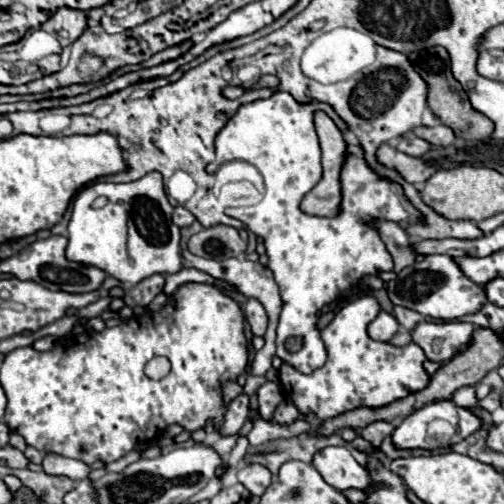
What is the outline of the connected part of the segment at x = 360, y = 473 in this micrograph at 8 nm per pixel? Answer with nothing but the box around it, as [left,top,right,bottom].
[313,446,371,490]

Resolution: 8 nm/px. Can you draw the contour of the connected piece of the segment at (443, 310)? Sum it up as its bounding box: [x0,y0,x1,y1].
[387,256,485,322]

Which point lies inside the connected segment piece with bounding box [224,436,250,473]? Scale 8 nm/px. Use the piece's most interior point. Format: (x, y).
(231, 462)

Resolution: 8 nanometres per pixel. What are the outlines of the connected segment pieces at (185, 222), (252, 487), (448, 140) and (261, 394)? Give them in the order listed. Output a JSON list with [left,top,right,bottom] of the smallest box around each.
[[173,206,195,228],[237,464,273,496],[413,126,457,146],[257,382,283,418]]

